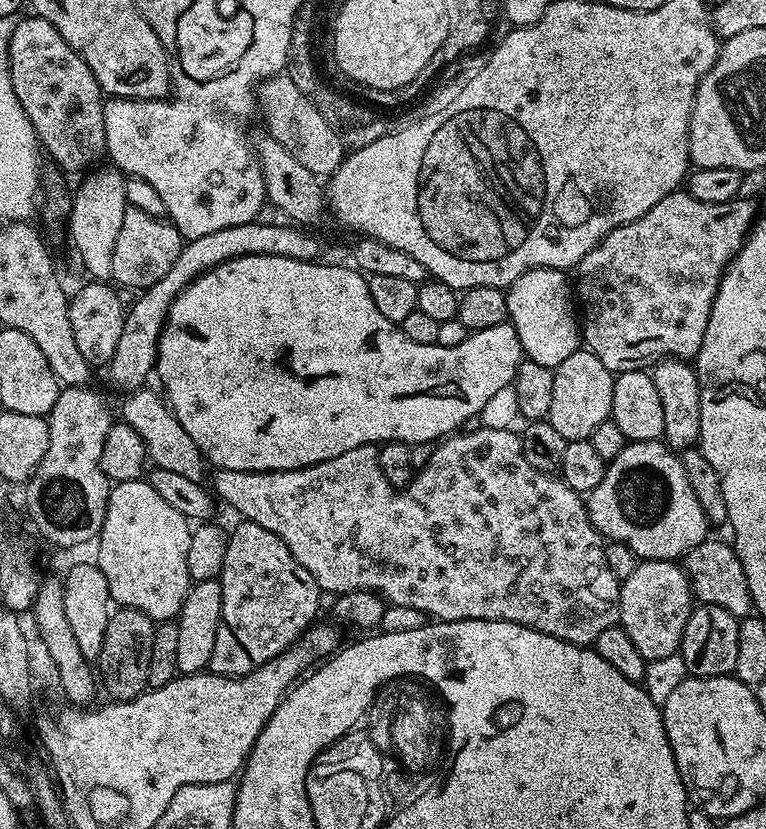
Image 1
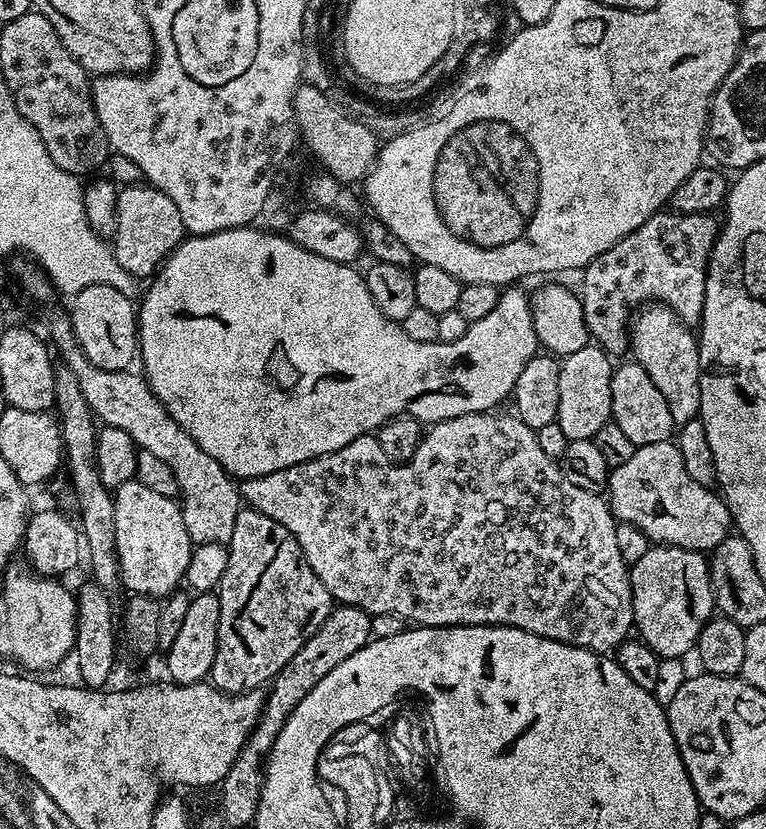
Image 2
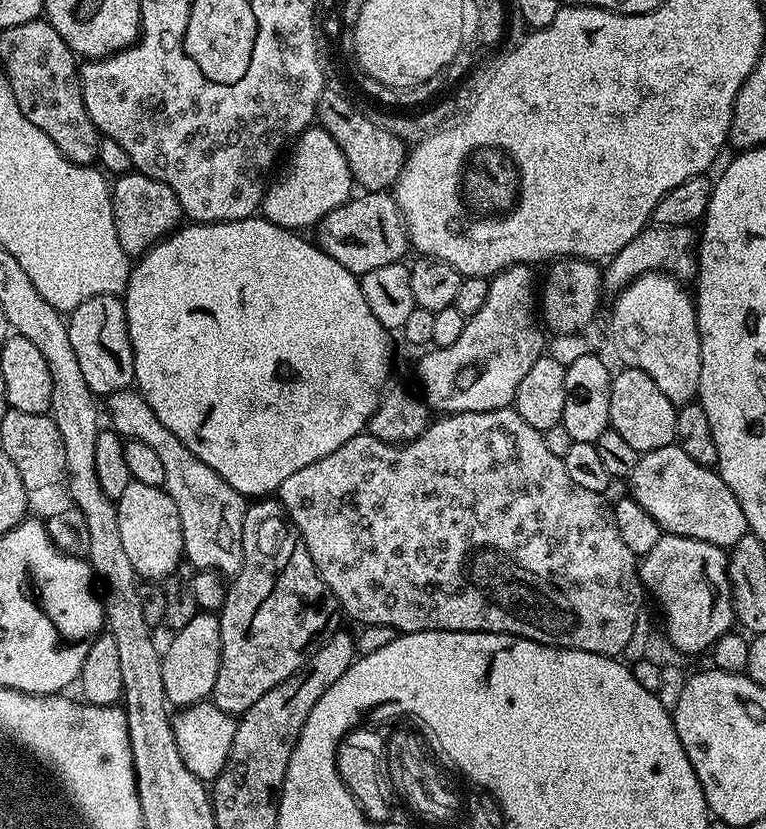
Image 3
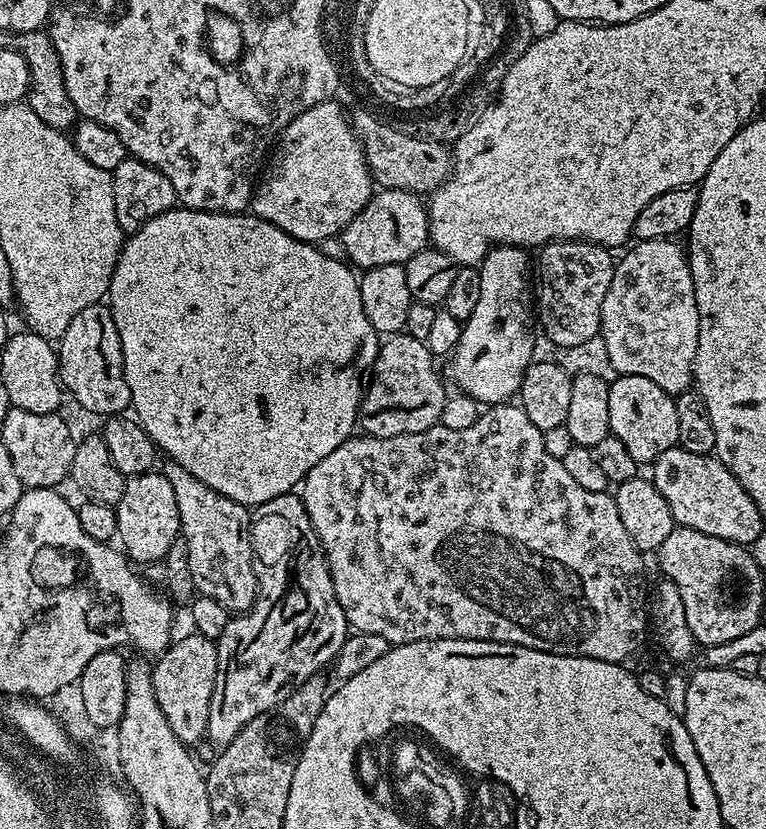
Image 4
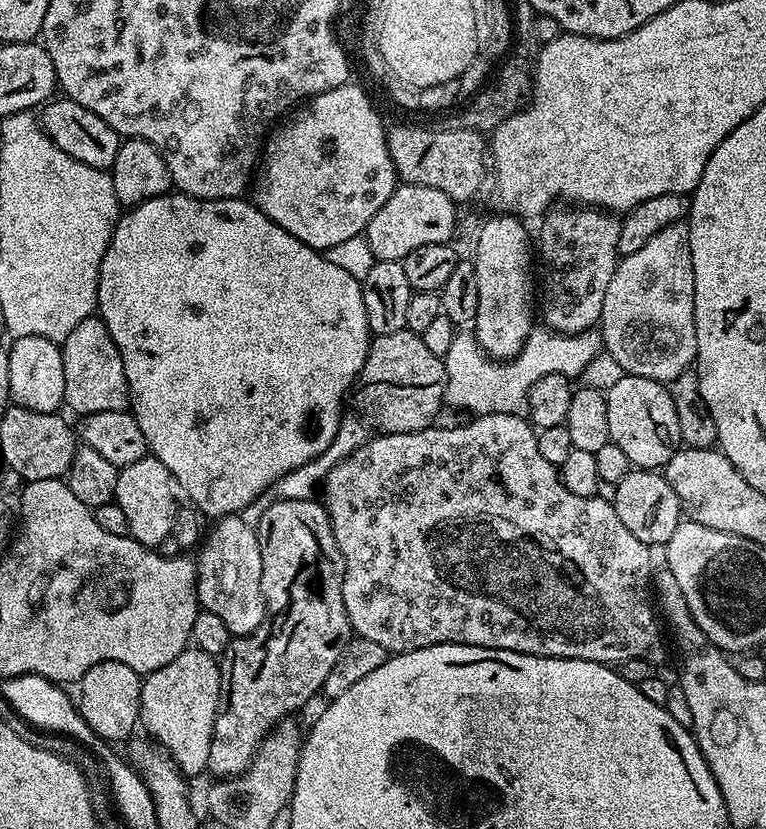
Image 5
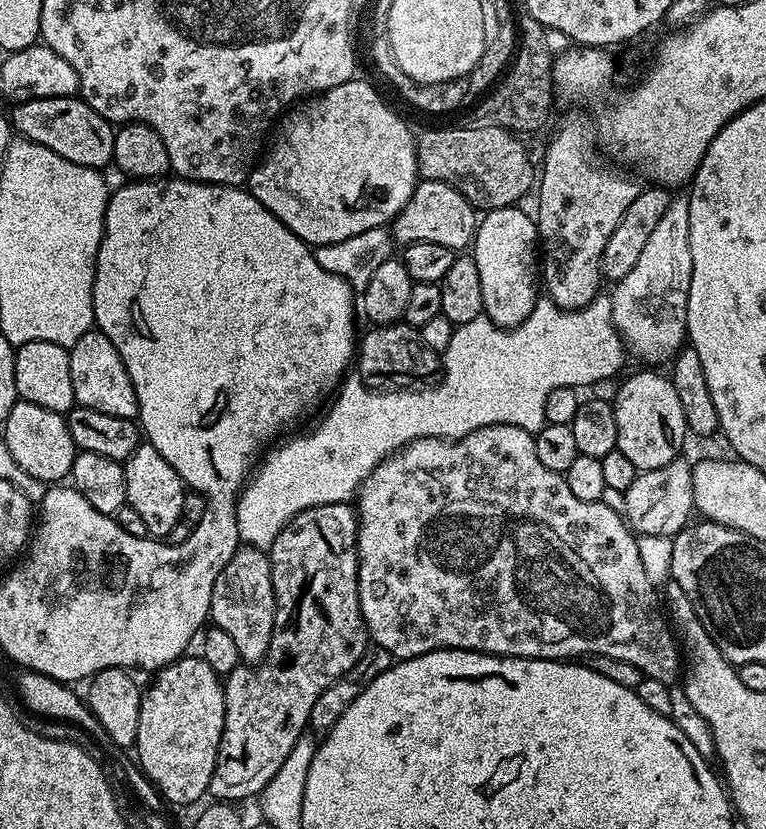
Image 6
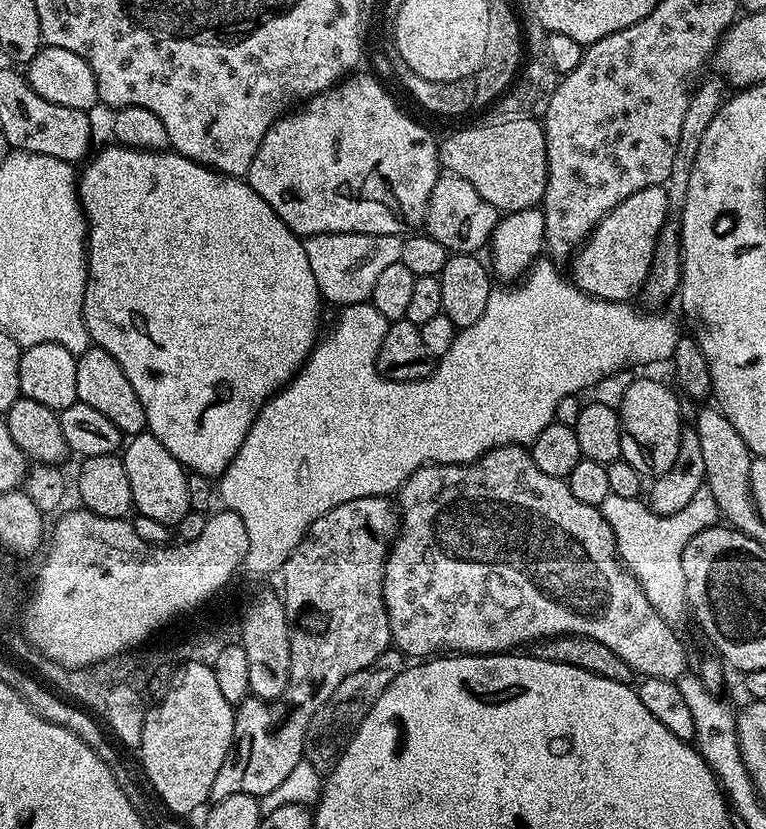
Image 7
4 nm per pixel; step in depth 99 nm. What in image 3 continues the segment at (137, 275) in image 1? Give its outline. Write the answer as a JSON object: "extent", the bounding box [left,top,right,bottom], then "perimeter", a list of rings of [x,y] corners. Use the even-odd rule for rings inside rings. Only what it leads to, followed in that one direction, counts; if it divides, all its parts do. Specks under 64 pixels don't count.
{"extent":[111,170,181,258],"perimeter":[[[133,170],[124,176],[115,177],[111,189],[118,242],[122,242],[122,250],[130,258],[143,256],[165,236],[175,232],[181,223],[180,203],[174,190],[166,186],[166,182],[158,182],[146,174]]]}

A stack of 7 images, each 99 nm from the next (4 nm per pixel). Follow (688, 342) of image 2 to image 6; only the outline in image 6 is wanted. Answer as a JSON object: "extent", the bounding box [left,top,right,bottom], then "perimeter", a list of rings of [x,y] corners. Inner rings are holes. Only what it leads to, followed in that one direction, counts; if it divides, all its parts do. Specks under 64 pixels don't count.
{"extent":[610,194,692,366],"perimeter":[[[679,194],[673,195],[670,206],[666,210],[666,214],[662,214],[662,219],[658,221],[658,226],[654,226],[654,231],[650,234],[650,239],[647,240],[645,248],[642,249],[642,254],[638,254],[638,262],[634,262],[634,270],[630,270],[630,274],[626,274],[626,278],[615,281],[614,290],[611,289],[610,295],[612,297],[612,321],[620,335],[620,341],[623,342],[629,357],[637,356],[640,360],[645,360],[645,365],[660,366],[665,362],[671,361],[676,353],[681,348],[685,347],[686,337],[688,334],[688,327],[686,326],[686,306],[690,298],[690,274],[692,273],[692,259],[690,258],[690,210],[688,209],[687,195]]]}

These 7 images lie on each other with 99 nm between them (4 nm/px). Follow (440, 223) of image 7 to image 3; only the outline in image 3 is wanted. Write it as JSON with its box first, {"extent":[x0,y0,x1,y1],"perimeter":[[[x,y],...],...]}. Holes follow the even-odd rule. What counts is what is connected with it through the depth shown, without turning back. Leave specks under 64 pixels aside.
{"extent":[314,191,410,278],"perimeter":[[[383,191],[364,192],[358,196],[330,210],[330,214],[321,219],[315,225],[314,240],[323,252],[334,258],[334,262],[342,262],[346,270],[359,278],[370,270],[378,270],[378,266],[401,263],[405,259],[404,255],[410,252],[410,241],[395,195]]]}

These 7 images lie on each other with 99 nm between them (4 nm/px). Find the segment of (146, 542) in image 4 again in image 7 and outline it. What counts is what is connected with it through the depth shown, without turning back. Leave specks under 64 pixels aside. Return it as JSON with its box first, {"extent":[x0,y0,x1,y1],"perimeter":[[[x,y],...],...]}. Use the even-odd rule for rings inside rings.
{"extent":[122,430,189,526],"perimeter":[[[145,430],[131,437],[123,445],[122,459],[126,466],[126,478],[130,478],[130,494],[133,509],[146,518],[154,518],[154,522],[162,522],[176,526],[188,511],[188,491],[186,482],[189,473],[183,464],[154,438],[152,433]]]}

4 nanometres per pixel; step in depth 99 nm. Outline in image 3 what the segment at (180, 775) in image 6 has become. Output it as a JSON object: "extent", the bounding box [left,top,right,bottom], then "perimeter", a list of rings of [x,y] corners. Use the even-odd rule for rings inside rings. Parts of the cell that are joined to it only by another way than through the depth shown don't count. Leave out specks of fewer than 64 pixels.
{"extent":[160,610,222,710],"perimeter":[[[200,610],[186,626],[173,631],[170,637],[172,641],[169,642],[168,649],[166,647],[163,649],[160,657],[162,686],[166,690],[169,705],[183,710],[189,708],[191,704],[207,701],[214,690],[222,654],[219,615],[216,612]]]}

